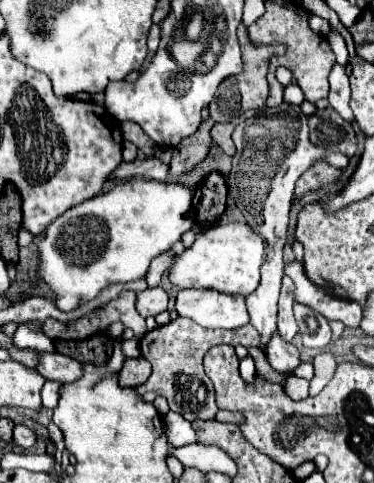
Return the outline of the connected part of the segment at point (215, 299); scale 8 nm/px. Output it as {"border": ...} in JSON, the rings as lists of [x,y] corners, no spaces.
{"border":[[[180,289],[176,311],[206,329],[236,329],[248,323],[244,297],[208,289]]]}

